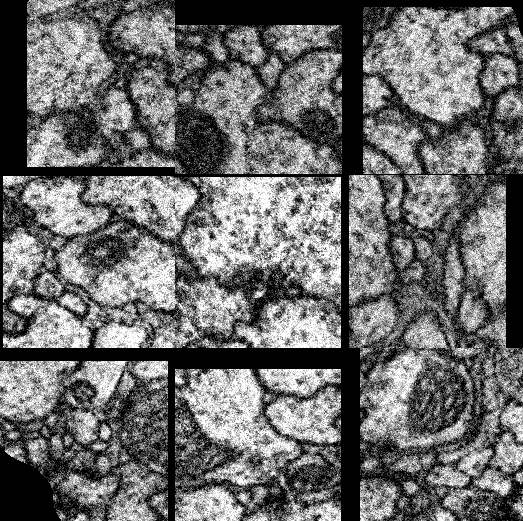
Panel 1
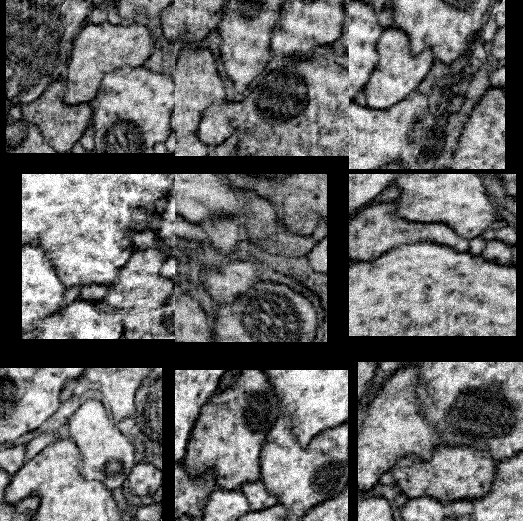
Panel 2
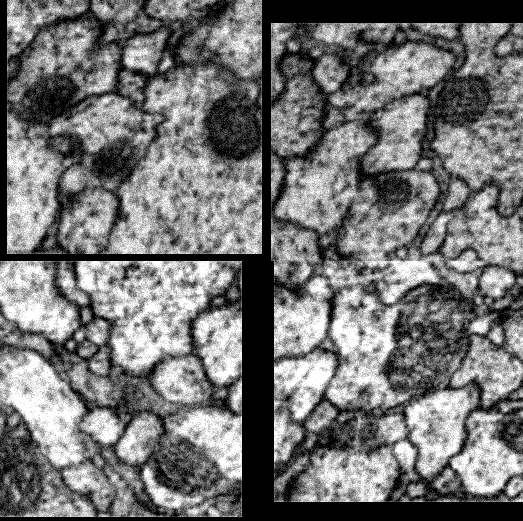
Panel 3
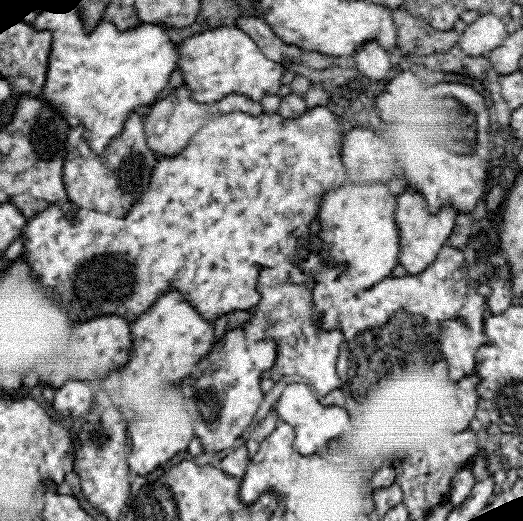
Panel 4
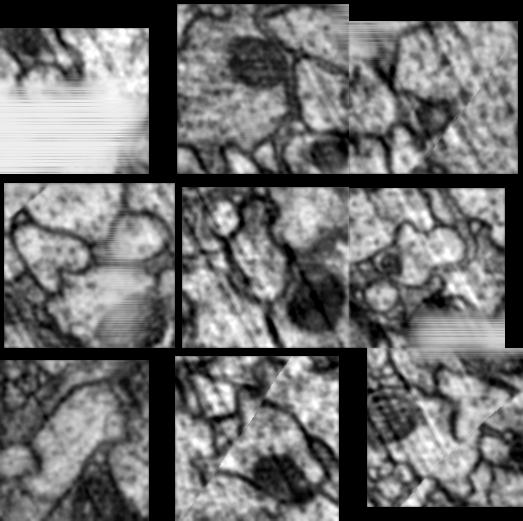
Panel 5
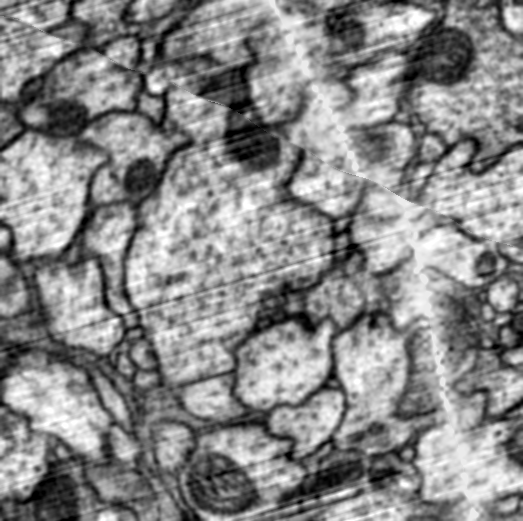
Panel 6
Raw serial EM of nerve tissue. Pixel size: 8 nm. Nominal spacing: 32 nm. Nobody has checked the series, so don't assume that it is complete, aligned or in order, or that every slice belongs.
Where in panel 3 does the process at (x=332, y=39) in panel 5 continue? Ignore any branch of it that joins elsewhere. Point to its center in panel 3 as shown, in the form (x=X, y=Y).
(x=406, y=69)

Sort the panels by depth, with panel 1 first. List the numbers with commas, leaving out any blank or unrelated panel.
1, 6, 2, 4, 5, 3

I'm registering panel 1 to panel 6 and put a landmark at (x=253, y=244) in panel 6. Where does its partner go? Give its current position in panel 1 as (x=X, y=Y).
(x=259, y=220)

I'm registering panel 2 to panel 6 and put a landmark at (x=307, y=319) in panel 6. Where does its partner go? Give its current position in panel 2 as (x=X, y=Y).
(x=161, y=251)

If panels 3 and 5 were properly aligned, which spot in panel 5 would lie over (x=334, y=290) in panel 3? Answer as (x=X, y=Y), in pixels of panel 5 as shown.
(x=384, y=137)

